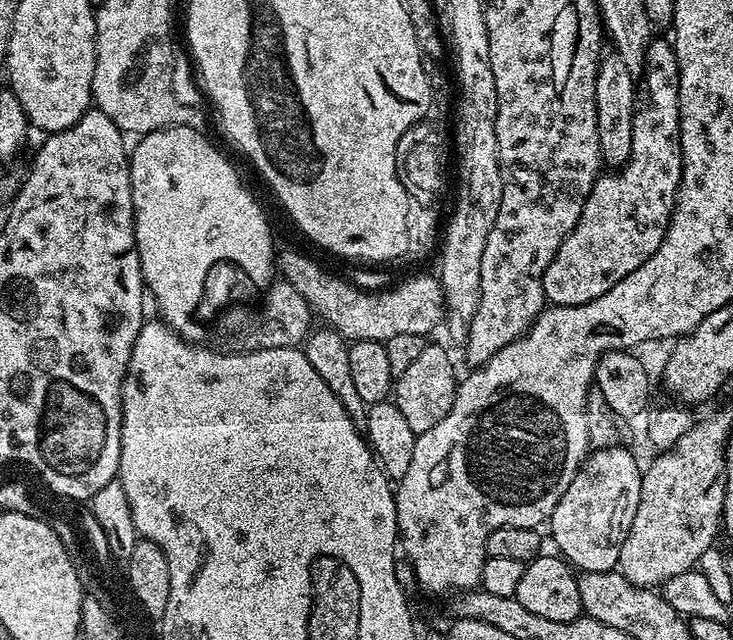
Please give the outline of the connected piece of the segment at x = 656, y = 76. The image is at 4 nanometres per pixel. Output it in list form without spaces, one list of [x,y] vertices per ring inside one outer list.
[[[668,38],[653,39],[646,51],[646,58],[648,61],[645,62],[642,88],[648,91],[648,101],[645,104],[643,101],[634,114],[634,146],[630,146],[630,158],[615,170],[597,176],[574,230],[564,237],[544,276],[544,298],[549,305],[578,306],[606,294],[610,286],[622,282],[626,274],[638,270],[638,266],[642,266],[642,262],[646,262],[646,258],[650,258],[650,254],[662,246],[662,238],[666,238],[666,230],[676,208],[676,195],[684,165],[680,153],[680,67],[676,49]]]

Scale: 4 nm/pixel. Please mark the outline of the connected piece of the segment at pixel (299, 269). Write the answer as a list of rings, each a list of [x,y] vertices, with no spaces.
[[[284,252],[278,256],[278,272],[302,298],[312,307],[313,313],[325,320],[323,322],[329,329],[332,329],[343,336],[348,342],[357,340],[379,340],[385,341],[395,338],[398,334],[418,334],[422,337],[429,335],[432,324],[436,324],[445,319],[444,315],[444,288],[440,285],[439,279],[432,276],[408,276],[404,281],[396,282],[391,286],[377,292],[368,292],[360,289],[343,275],[335,276],[332,272],[327,272],[316,260],[311,260],[308,256],[303,256],[300,252]]]

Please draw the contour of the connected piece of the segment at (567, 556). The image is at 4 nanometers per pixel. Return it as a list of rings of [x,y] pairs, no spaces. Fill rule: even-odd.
[[[624,446],[597,448],[589,451],[584,463],[574,474],[574,482],[566,486],[566,494],[554,506],[550,517],[552,540],[556,543],[555,551],[580,572],[610,572],[620,563],[622,542],[630,534],[634,514],[638,514],[638,502],[642,494],[642,464],[639,464]]]

